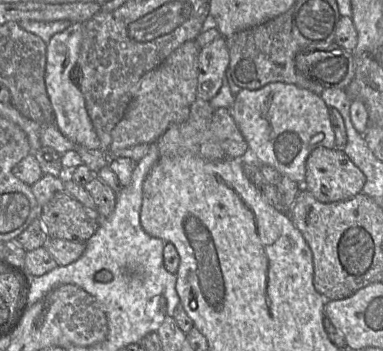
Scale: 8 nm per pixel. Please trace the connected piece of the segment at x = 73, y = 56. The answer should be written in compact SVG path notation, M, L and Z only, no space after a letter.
M71 24L64 31L54 34L47 43L45 86L54 112L54 122L60 133L74 144L100 149L100 140L87 113L85 99L74 81L83 38L83 24Z

